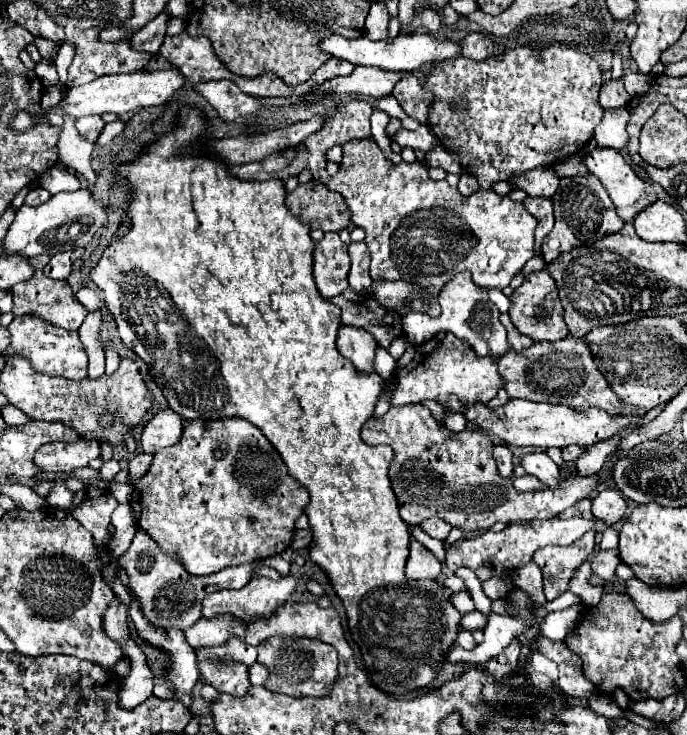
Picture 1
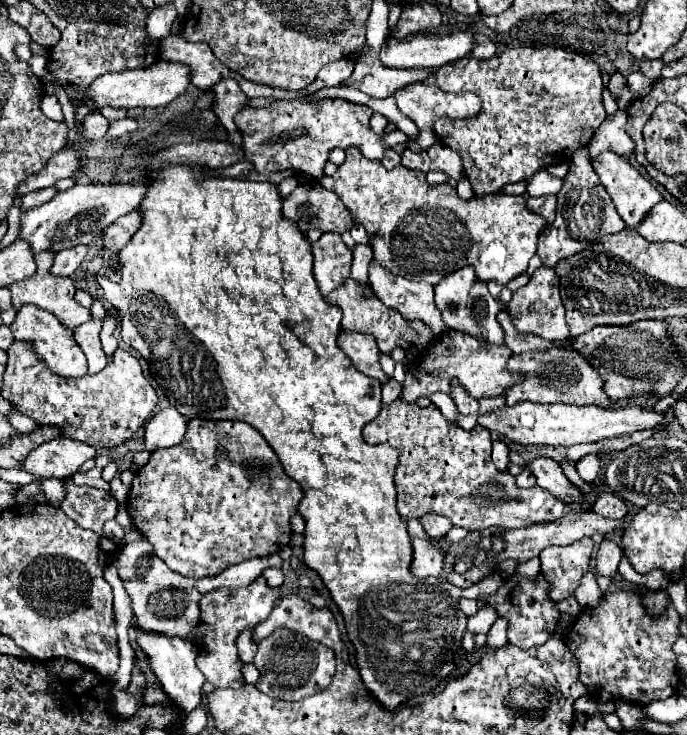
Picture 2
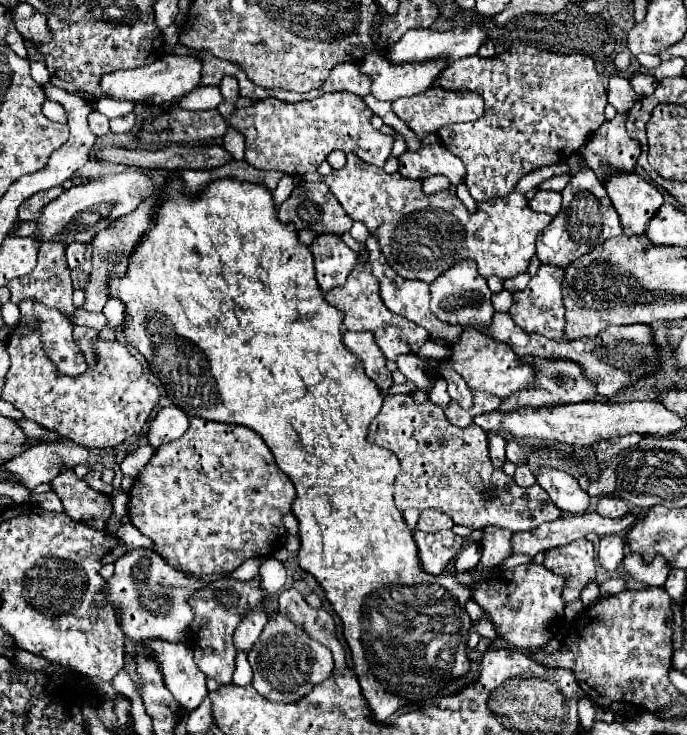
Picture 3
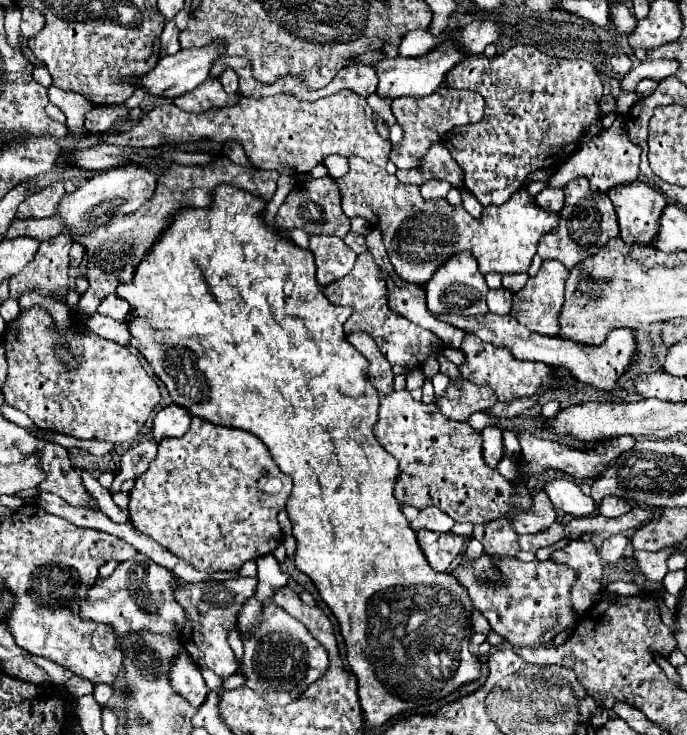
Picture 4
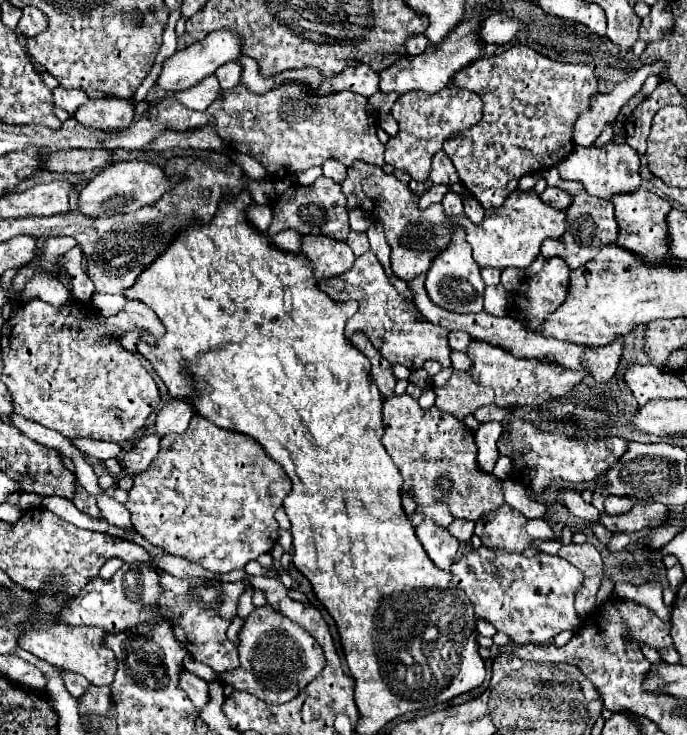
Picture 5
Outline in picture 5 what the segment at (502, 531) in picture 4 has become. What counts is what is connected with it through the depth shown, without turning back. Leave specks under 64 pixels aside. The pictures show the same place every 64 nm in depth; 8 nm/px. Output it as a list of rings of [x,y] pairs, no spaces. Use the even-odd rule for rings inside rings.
[[[504,504],[500,510],[492,512],[492,516],[484,516],[484,520],[476,522],[474,534],[486,548],[504,548],[508,552],[520,554],[532,544],[530,536],[522,530],[524,520],[526,516]]]

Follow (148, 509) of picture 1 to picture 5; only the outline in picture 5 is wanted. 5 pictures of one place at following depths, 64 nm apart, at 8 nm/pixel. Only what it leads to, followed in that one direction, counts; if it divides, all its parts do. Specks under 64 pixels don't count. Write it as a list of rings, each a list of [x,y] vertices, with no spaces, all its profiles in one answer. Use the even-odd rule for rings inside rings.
[[[194,414],[188,430],[180,436],[164,436],[160,440],[160,452],[158,456],[154,458],[154,462],[150,464],[150,468],[142,474],[136,474],[134,476],[134,486],[132,490],[128,492],[128,500],[126,500],[126,508],[130,510],[132,514],[132,526],[138,534],[142,534],[148,542],[152,542],[154,546],[160,546],[164,548],[166,552],[174,554],[174,556],[182,556],[210,572],[232,572],[232,570],[240,570],[246,566],[246,562],[250,560],[256,560],[260,554],[266,554],[272,550],[272,546],[278,542],[278,522],[274,520],[274,512],[282,506],[284,498],[290,494],[290,478],[284,474],[284,470],[272,462],[268,458],[268,454],[264,452],[264,448],[248,438],[246,434],[240,434],[240,432],[234,432],[234,430],[224,430],[224,428],[218,428],[216,424],[212,424],[210,420],[202,418],[200,414]]]

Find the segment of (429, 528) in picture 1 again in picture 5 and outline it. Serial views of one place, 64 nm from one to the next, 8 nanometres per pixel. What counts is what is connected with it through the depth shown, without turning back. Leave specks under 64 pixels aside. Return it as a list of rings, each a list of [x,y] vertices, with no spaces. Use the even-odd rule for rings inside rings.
[[[432,504],[432,506],[418,506],[414,516],[412,516],[412,526],[416,528],[418,524],[422,524],[424,518],[434,520],[440,528],[448,528],[452,524],[452,516],[448,512],[448,508],[444,508],[444,504]]]

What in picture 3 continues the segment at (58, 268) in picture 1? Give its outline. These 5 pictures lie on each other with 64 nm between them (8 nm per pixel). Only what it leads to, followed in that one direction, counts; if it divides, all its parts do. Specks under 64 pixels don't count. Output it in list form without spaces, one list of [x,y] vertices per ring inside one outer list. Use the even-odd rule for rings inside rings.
[[[70,244],[66,248],[66,262],[68,262],[68,268],[74,270],[76,266],[80,266],[84,262],[84,254],[86,254],[86,244]]]

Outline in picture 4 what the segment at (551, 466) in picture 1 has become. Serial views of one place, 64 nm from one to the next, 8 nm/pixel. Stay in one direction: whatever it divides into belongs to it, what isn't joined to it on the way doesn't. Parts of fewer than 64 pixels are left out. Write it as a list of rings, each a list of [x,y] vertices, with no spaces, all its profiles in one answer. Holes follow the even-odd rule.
[[[552,478],[544,486],[554,508],[570,516],[590,516],[594,512],[594,500],[586,496],[570,478]]]

